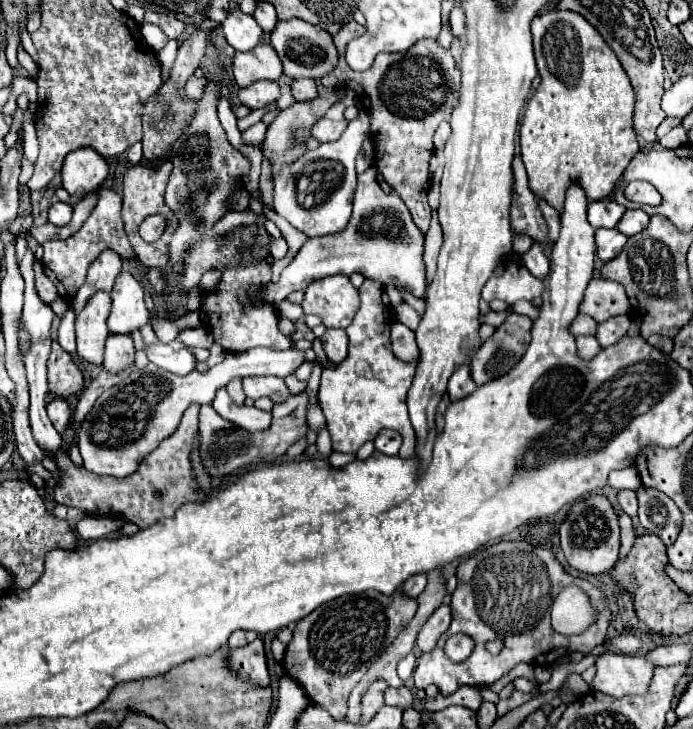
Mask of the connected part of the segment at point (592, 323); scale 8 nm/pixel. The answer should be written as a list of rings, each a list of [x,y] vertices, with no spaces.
[[[578,314],[576,320],[572,322],[570,326],[570,332],[574,336],[580,336],[580,334],[594,334],[596,332],[596,320],[590,318],[588,314]]]

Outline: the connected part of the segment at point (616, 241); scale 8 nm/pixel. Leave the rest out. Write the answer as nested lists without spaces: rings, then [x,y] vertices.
[[[602,228],[596,230],[596,254],[600,260],[610,260],[614,256],[618,256],[626,244],[626,236],[622,232],[618,232],[616,228]]]

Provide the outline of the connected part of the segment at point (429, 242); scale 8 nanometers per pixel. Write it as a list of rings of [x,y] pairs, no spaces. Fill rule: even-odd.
[[[432,210],[432,224],[430,224],[430,230],[426,232],[426,252],[424,252],[428,282],[436,272],[436,258],[438,258],[440,246],[442,246],[442,228],[440,228],[440,222],[438,222],[438,212]]]

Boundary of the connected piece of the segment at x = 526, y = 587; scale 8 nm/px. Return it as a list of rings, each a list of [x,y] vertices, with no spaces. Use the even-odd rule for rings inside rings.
[[[498,542],[464,560],[456,568],[456,578],[458,586],[452,594],[450,604],[452,624],[448,632],[440,636],[432,652],[422,652],[418,656],[418,666],[414,670],[416,688],[436,684],[442,694],[452,694],[464,684],[490,686],[504,674],[508,674],[518,662],[536,662],[542,654],[544,664],[550,652],[558,652],[558,656],[568,652],[588,654],[606,640],[612,612],[608,608],[604,592],[584,578],[570,576],[556,560],[552,550],[538,548],[528,542]],[[568,584],[578,584],[592,598],[592,604],[598,610],[598,622],[578,636],[558,634],[550,624],[552,602],[558,592]],[[456,632],[468,634],[476,642],[472,656],[464,662],[452,662],[442,650],[446,638]],[[496,638],[504,640],[504,650],[498,656],[492,656],[488,650],[484,650],[484,644]]]

